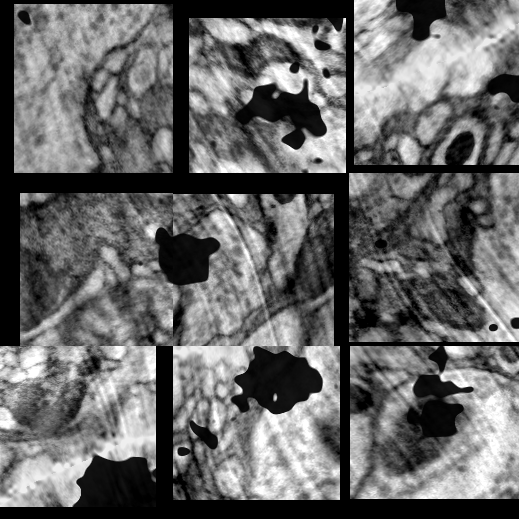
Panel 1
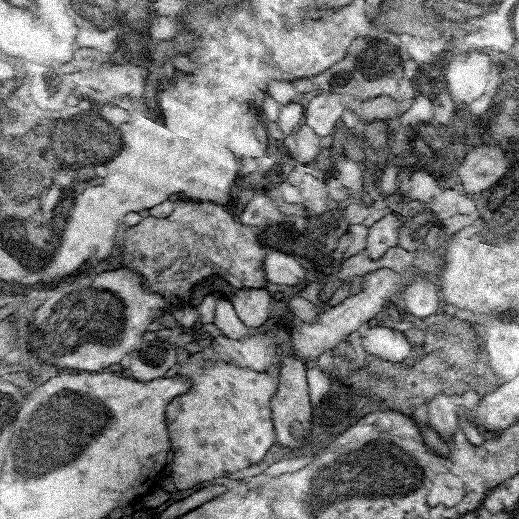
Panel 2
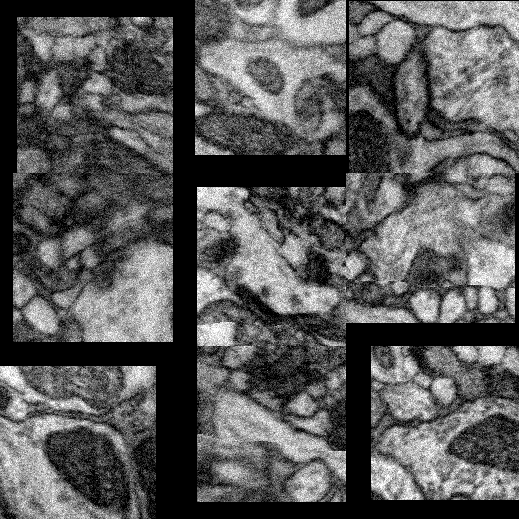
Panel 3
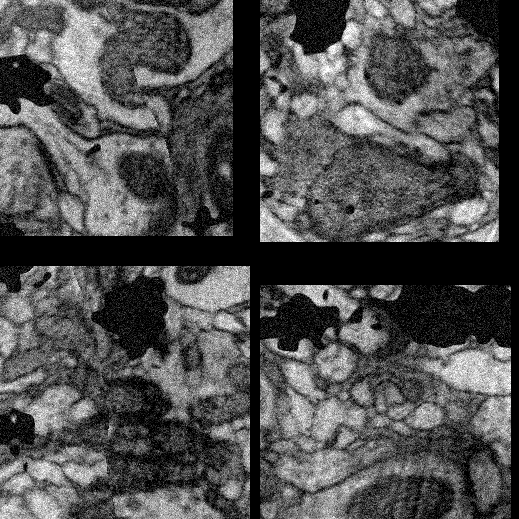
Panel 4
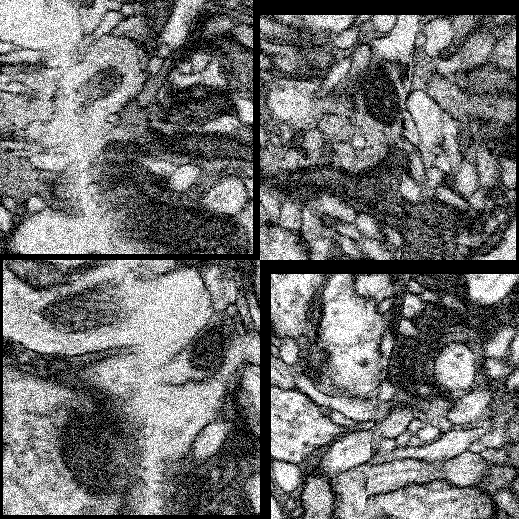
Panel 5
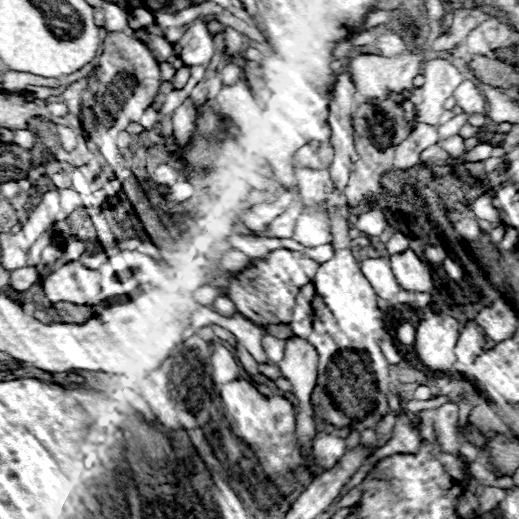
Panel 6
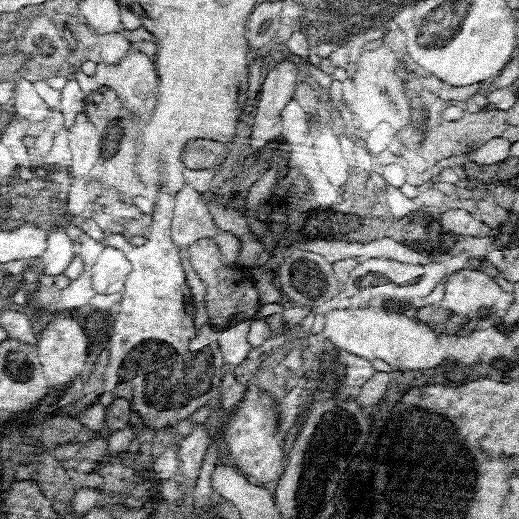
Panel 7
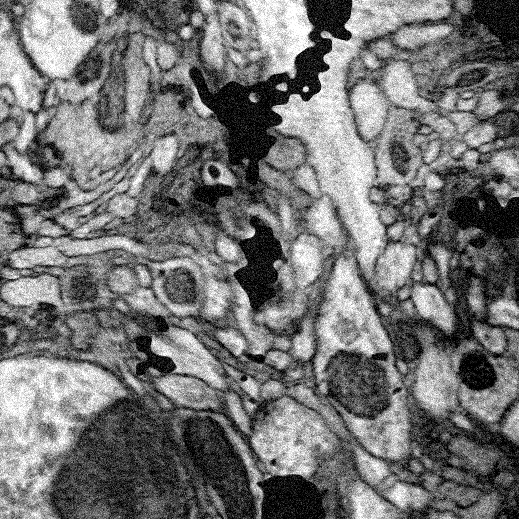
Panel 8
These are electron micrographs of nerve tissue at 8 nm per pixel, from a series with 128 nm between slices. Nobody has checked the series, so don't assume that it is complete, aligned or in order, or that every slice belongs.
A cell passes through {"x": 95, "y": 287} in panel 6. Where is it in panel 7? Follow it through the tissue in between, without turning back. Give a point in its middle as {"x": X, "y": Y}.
{"x": 467, "y": 293}

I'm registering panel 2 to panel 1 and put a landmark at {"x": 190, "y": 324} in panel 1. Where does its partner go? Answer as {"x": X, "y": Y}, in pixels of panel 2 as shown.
{"x": 179, "y": 464}

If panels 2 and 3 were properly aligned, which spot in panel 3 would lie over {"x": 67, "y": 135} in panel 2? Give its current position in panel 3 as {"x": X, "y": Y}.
{"x": 269, "y": 125}

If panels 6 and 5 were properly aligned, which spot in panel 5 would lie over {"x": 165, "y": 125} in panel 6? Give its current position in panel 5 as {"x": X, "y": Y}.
{"x": 157, "y": 114}

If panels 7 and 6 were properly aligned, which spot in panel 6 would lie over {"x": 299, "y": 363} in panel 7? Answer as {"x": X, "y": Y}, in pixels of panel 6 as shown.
{"x": 226, "y": 384}

